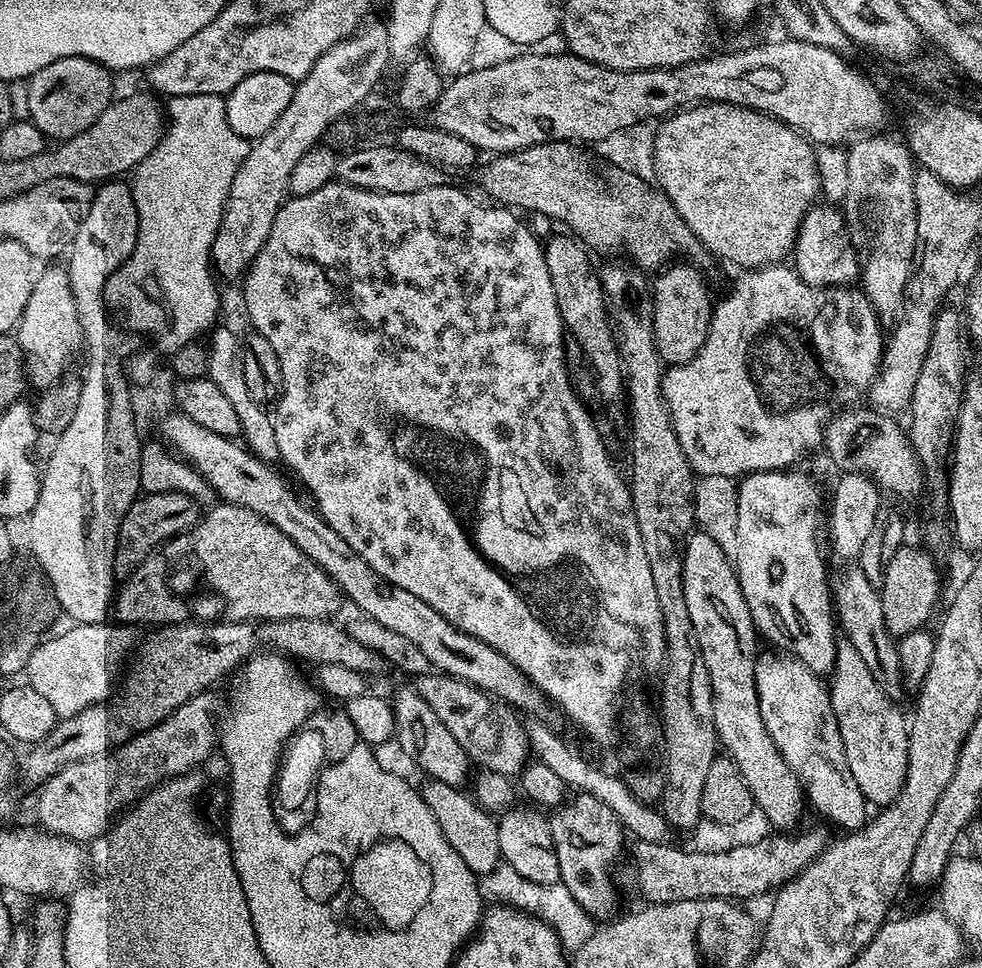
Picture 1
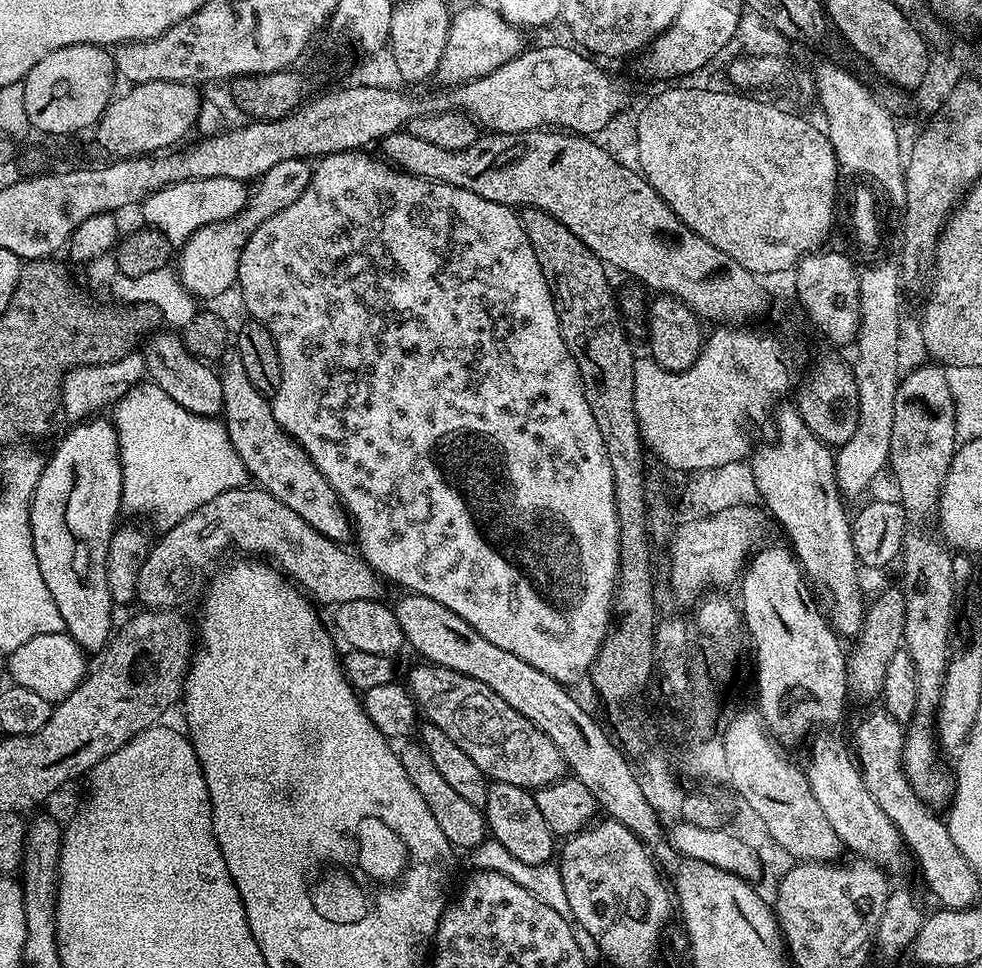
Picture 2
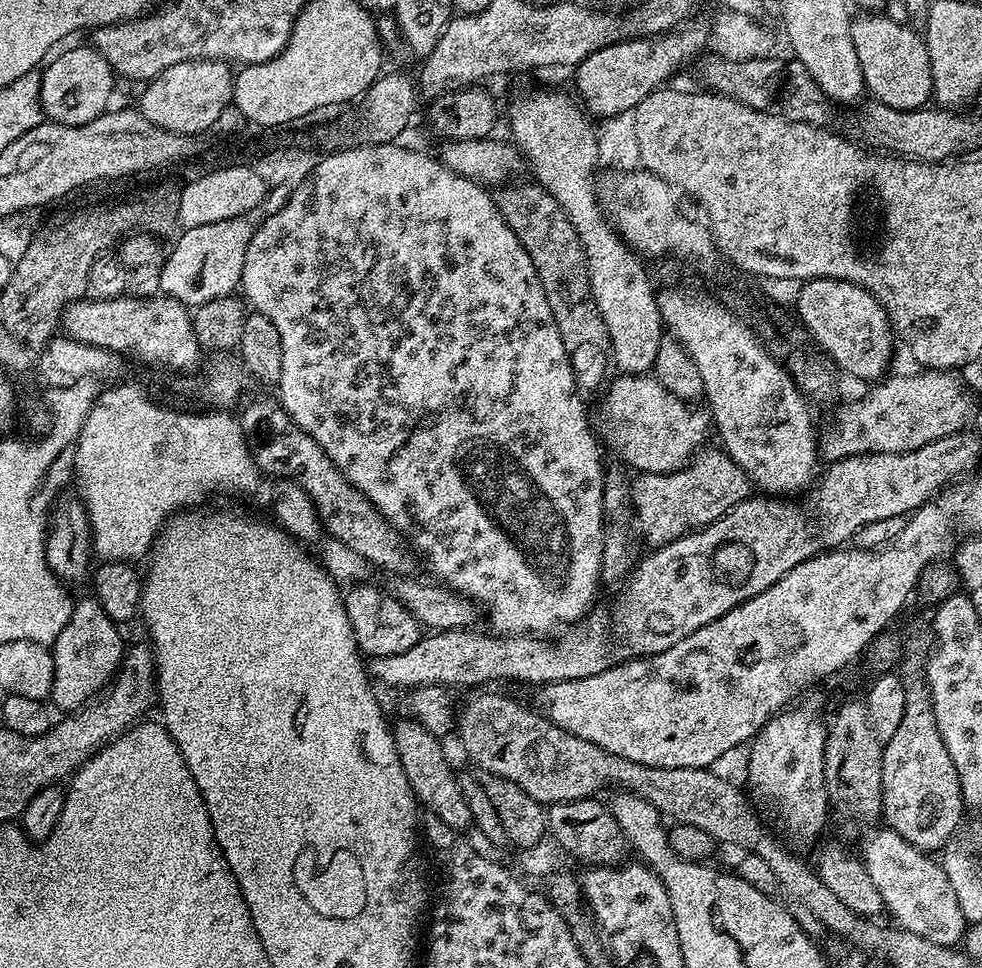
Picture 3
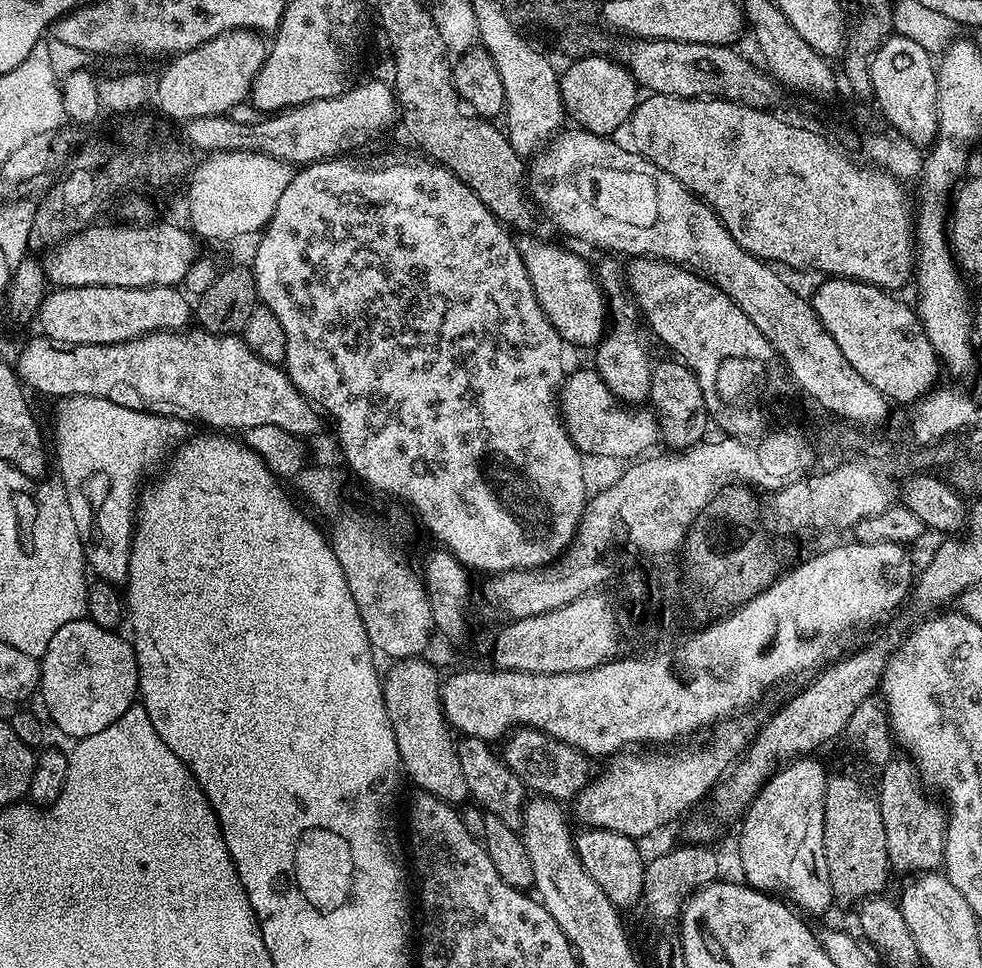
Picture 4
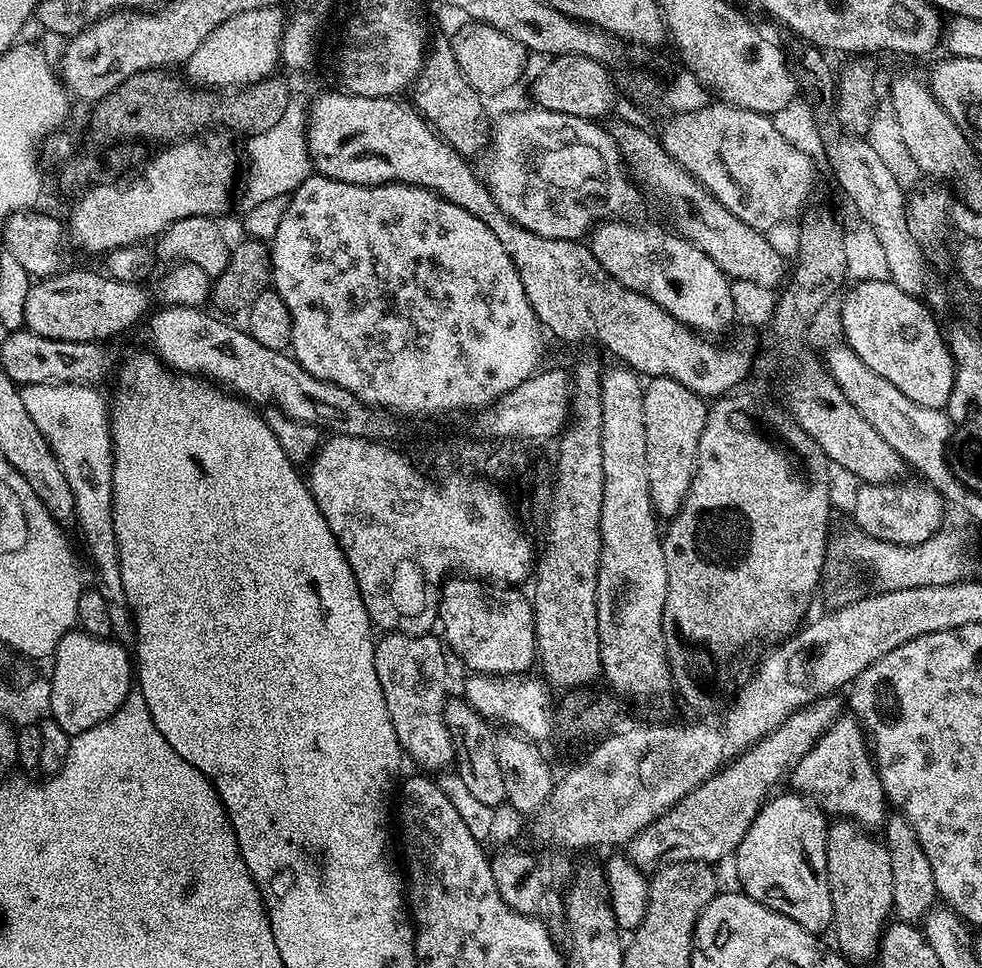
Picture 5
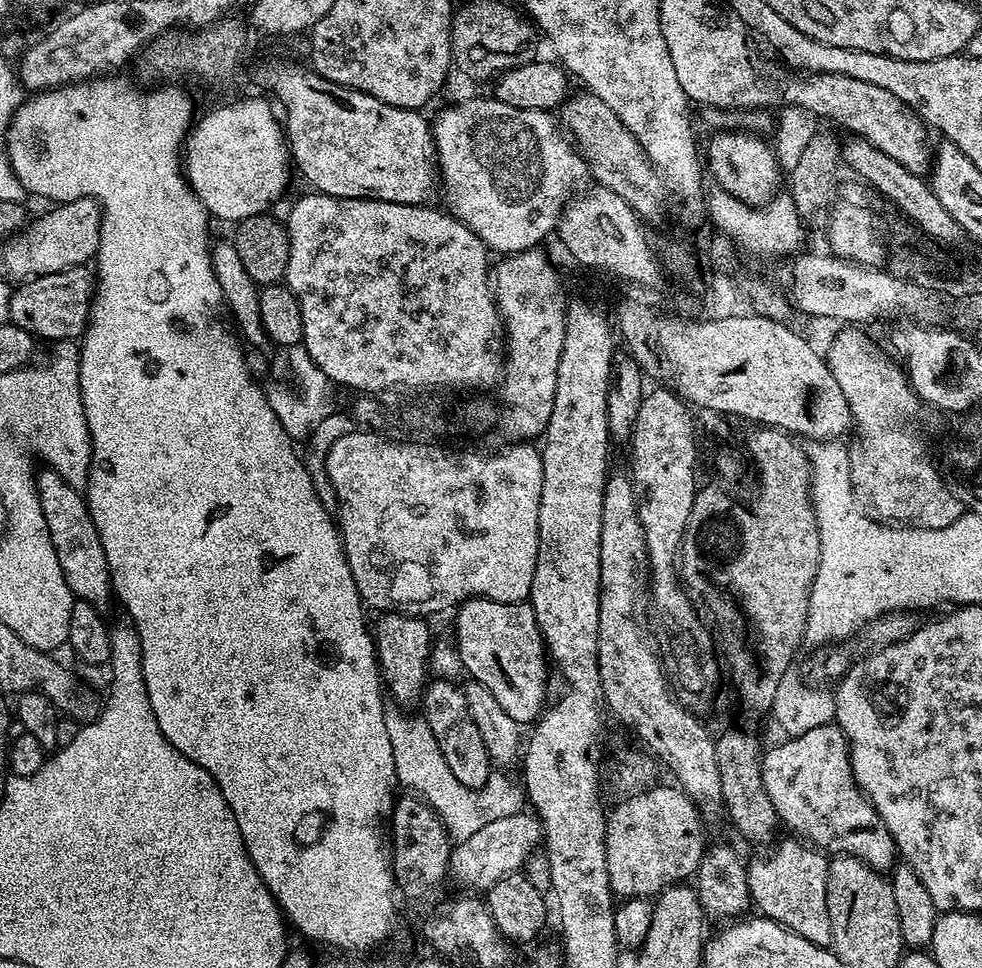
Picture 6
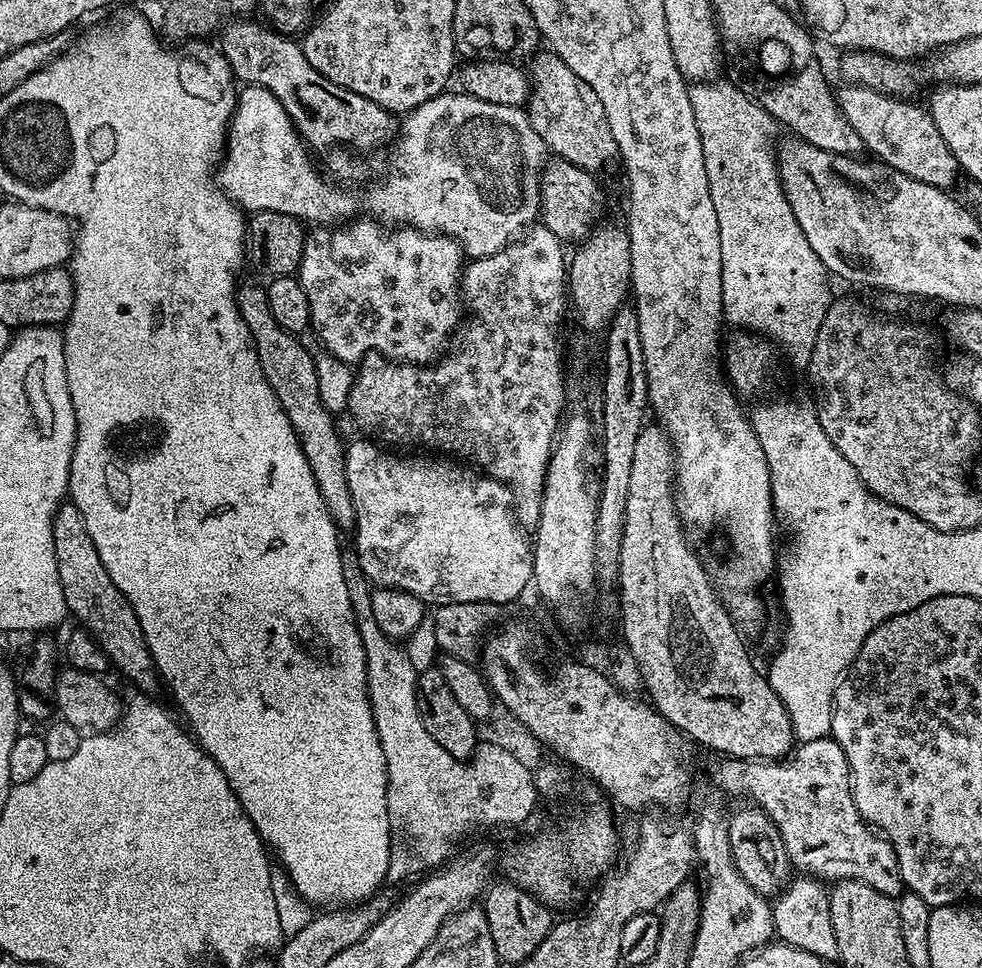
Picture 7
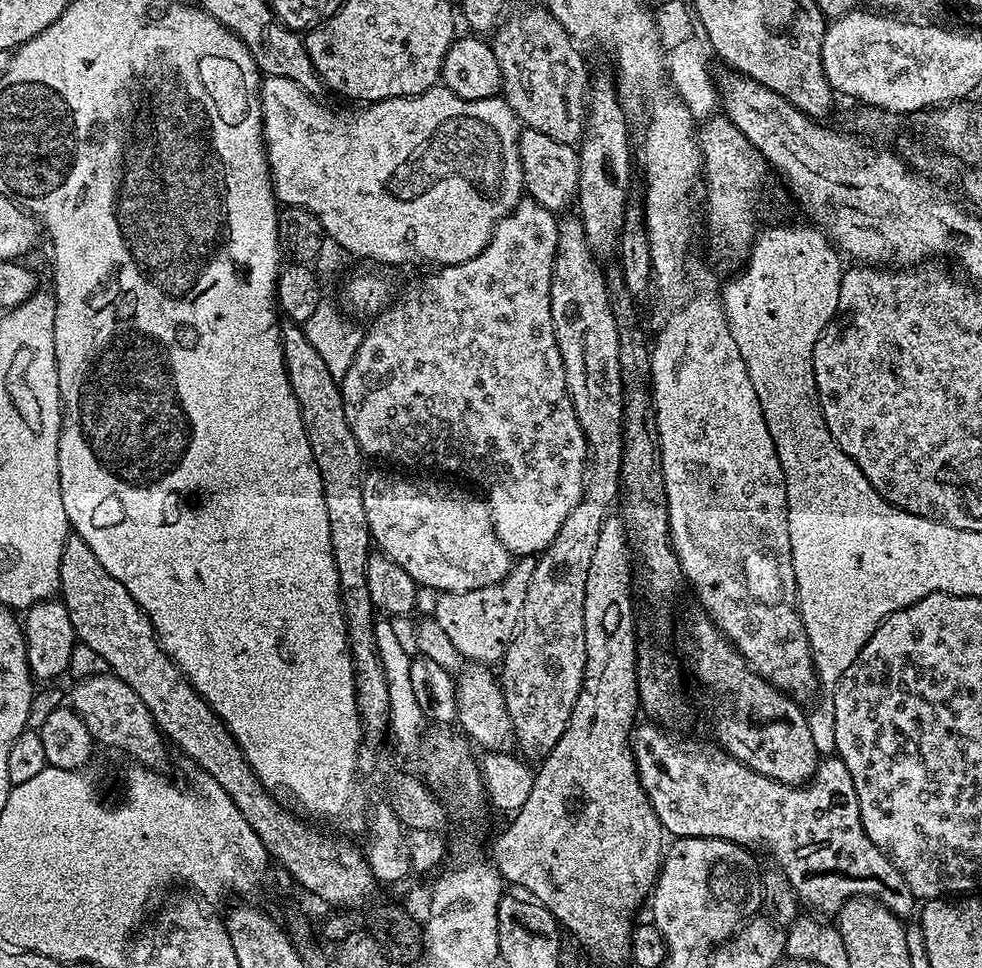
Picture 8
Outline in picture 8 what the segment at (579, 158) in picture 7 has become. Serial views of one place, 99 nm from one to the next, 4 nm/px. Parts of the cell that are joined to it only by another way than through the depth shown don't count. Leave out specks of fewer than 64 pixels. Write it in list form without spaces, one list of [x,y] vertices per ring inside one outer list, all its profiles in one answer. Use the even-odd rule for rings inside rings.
[[[543,6],[528,8],[521,16],[507,20],[495,29],[490,40],[502,70],[503,100],[524,128],[542,130],[558,142],[575,145],[583,137],[588,119],[590,75],[580,53],[583,51]]]

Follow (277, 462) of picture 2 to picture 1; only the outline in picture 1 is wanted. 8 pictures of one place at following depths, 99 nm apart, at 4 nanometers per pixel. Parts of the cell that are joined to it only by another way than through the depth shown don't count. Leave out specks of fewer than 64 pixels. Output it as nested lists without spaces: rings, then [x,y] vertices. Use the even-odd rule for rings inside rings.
[[[216,326],[211,329],[212,341],[207,341],[206,344],[208,349],[207,379],[212,380],[214,386],[218,386],[222,394],[226,394],[230,406],[234,406],[234,414],[238,414],[240,423],[240,436],[248,451],[254,453],[259,460],[275,461],[278,453],[269,409],[265,405],[254,402],[254,398],[250,398],[250,390],[246,390],[246,374],[242,374],[242,354],[240,353],[241,337],[235,336],[228,328],[220,327]]]

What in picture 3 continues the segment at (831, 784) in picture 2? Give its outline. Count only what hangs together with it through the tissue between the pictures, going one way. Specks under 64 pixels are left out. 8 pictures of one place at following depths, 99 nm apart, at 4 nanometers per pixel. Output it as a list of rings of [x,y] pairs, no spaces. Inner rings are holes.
[[[879,826],[864,836],[860,844],[859,855],[864,862],[866,874],[870,874],[878,894],[882,894],[887,915],[892,915],[903,931],[913,932],[938,946],[953,947],[964,939],[966,921],[962,906],[958,906],[958,894],[950,886],[943,867],[936,864],[931,855],[906,842],[892,828]]]

